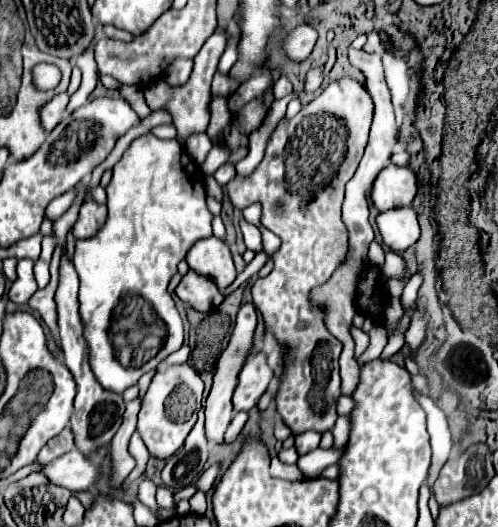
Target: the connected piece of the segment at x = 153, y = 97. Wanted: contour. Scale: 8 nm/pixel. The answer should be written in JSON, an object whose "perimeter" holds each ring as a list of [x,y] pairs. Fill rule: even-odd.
{"perimeter":[[[216,29],[208,41],[204,43],[204,47],[200,49],[200,53],[194,57],[194,71],[188,79],[186,85],[182,87],[168,87],[164,81],[152,81],[152,85],[144,87],[144,97],[148,107],[164,107],[172,113],[174,119],[174,127],[178,131],[178,141],[180,145],[186,147],[186,139],[194,133],[202,133],[208,127],[210,121],[210,111],[208,111],[208,103],[210,103],[210,83],[212,83],[212,75],[218,69],[218,61],[224,53],[226,47],[226,33]]]}

